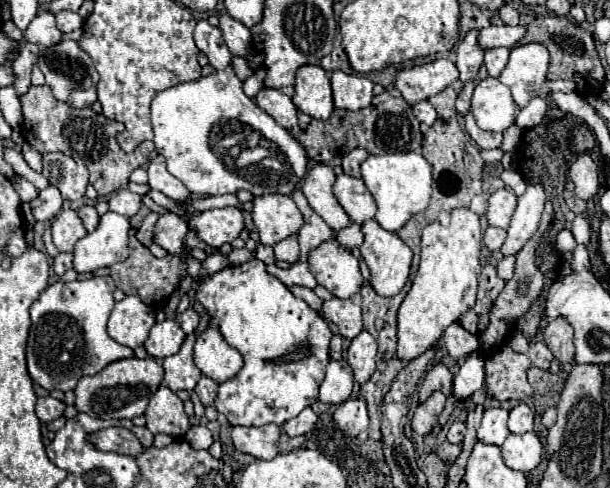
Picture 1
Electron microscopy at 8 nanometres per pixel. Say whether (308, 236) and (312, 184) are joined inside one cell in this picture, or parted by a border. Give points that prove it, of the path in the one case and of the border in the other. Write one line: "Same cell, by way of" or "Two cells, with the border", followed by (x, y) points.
Two cells, with the border (299, 187), (307, 198), (309, 207), (336, 232)

